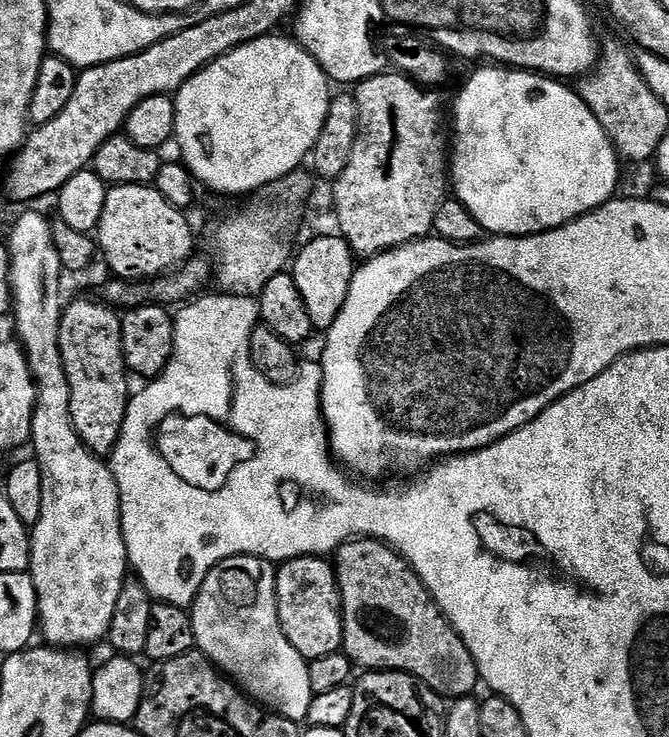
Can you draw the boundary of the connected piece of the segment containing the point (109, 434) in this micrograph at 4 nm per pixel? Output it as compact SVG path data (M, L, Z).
M76 300L69 308L67 305L63 309L60 317L60 349L62 350L66 378L70 386L70 414L74 430L95 456L108 458L116 449L116 443L126 418L130 399L130 391L128 392L130 376L128 365L124 363L121 313L107 303L97 300Z

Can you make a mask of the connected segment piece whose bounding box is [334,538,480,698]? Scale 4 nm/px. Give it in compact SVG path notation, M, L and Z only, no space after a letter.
M353 538L336 549L334 567L336 580L340 584L340 606L344 609L342 651L352 659L353 665L360 667L361 664L364 670L407 672L409 676L416 677L425 689L433 688L447 698L470 696L477 691L475 688L480 680L480 672L476 669L470 650L452 629L452 624L444 617L444 611L432 599L420 575L395 548L389 548L383 540Z

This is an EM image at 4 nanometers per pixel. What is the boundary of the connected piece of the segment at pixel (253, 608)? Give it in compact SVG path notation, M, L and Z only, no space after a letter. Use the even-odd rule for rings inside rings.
M231 556L210 570L190 609L196 648L251 699L277 716L307 721L313 691L305 660L286 638L276 605L276 568L261 556Z

